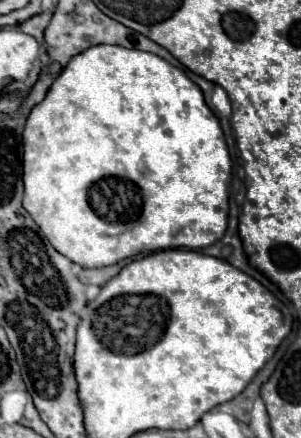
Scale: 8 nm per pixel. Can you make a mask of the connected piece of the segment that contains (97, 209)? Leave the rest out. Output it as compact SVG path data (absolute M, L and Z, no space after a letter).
M94 45L76 57L62 69L58 79L48 89L42 103L38 103L26 121L24 129L24 209L38 223L42 233L48 237L52 247L78 263L80 267L106 267L114 265L126 257L138 253L152 253L160 249L202 249L222 239L226 231L228 219L228 189L232 177L232 161L228 155L228 147L224 141L222 127L210 107L204 103L202 91L196 83L188 79L188 75L160 59L154 53L126 49L120 45Z

